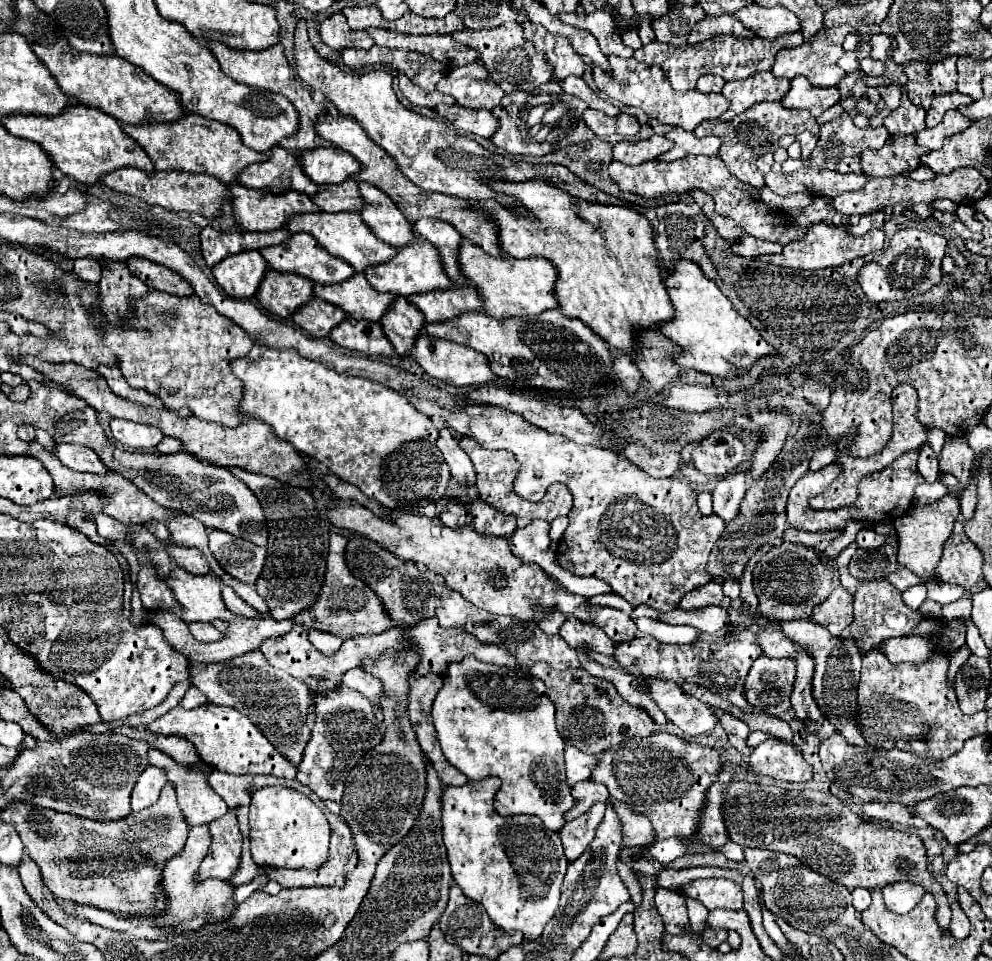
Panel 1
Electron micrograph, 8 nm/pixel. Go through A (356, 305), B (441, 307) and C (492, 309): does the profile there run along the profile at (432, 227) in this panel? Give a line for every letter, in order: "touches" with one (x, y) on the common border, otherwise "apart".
A: apart
B: touches (461, 284)
C: touches (458, 264)

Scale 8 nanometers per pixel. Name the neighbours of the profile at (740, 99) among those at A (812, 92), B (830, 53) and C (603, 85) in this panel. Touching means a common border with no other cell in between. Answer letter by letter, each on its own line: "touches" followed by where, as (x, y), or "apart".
A: touches (787, 92)
B: touches (779, 76)
C: touches (728, 102)

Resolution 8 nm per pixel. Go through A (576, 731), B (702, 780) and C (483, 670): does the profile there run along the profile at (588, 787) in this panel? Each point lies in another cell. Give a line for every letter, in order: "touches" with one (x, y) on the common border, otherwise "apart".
A: apart
B: touches (604, 786)
C: touches (571, 808)

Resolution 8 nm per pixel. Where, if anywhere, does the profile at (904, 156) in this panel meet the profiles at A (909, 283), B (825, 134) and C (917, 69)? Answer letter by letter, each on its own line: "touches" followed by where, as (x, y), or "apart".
A: apart
B: touches (871, 149)
C: apart

